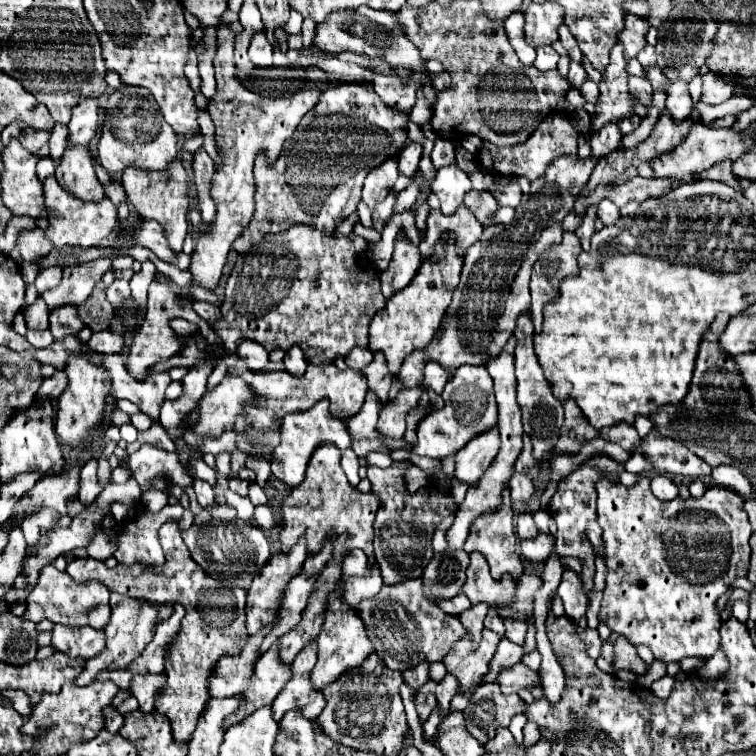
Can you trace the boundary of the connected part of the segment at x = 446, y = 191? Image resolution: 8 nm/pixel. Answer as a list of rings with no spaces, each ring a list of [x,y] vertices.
[[[458,165],[438,169],[436,181],[432,183],[432,193],[438,195],[442,203],[440,211],[444,215],[454,215],[468,191],[470,191],[470,179]]]

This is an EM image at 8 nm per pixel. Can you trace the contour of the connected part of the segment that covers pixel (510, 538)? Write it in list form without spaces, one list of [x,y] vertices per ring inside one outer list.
[[[509,490],[503,492],[502,508],[492,514],[484,514],[477,518],[471,526],[470,535],[466,539],[465,547],[470,551],[480,551],[484,553],[484,557],[490,563],[492,569],[492,577],[494,579],[502,579],[502,575],[512,575],[514,579],[518,579],[524,573],[524,563],[520,559],[520,551],[518,551],[518,541],[514,536],[513,517],[511,511],[512,503]]]

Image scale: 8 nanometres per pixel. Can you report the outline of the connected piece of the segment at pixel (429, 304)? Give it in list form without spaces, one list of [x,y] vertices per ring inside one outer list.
[[[442,255],[438,259],[424,259],[418,275],[412,279],[412,283],[394,293],[388,299],[386,311],[382,311],[378,317],[370,323],[370,351],[372,353],[384,353],[386,363],[390,365],[390,373],[398,375],[400,365],[406,355],[410,355],[416,349],[424,349],[434,333],[438,331],[442,317],[450,305],[452,291],[456,289],[460,281],[460,269],[462,259],[458,255]]]

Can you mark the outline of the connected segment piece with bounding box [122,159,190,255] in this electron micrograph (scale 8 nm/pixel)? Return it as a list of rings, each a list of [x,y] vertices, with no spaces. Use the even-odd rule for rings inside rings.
[[[172,161],[164,171],[142,171],[136,167],[128,167],[122,173],[122,187],[126,191],[128,203],[132,203],[134,211],[142,217],[150,217],[162,225],[166,231],[166,239],[170,249],[178,255],[182,251],[184,237],[188,233],[188,171],[182,161]],[[170,179],[170,181],[166,181]]]

